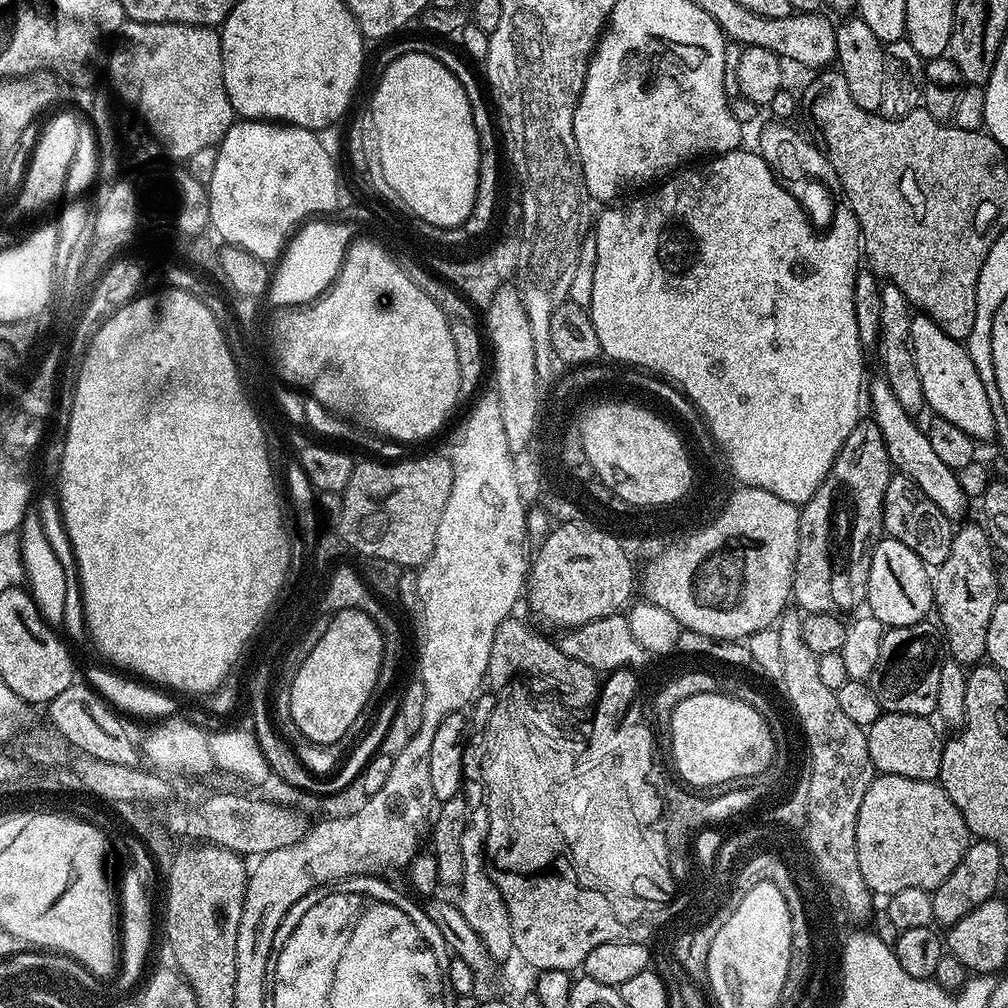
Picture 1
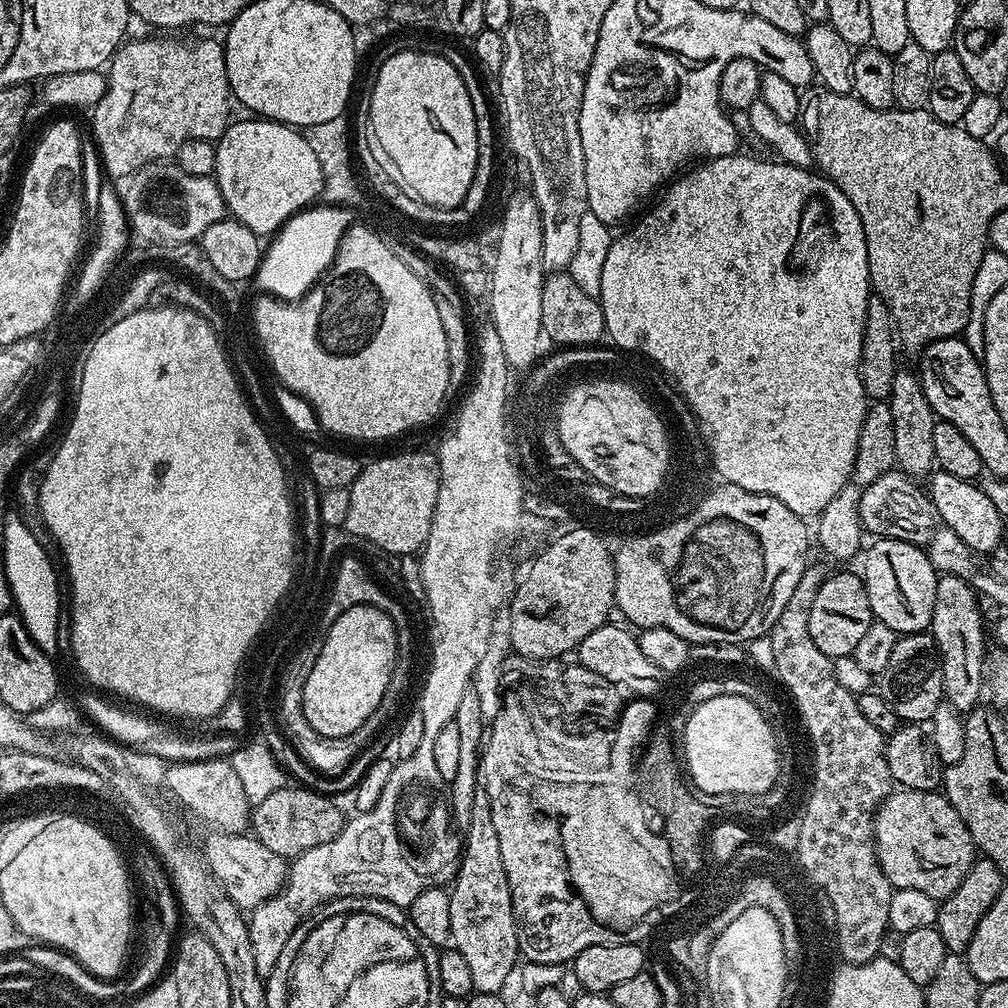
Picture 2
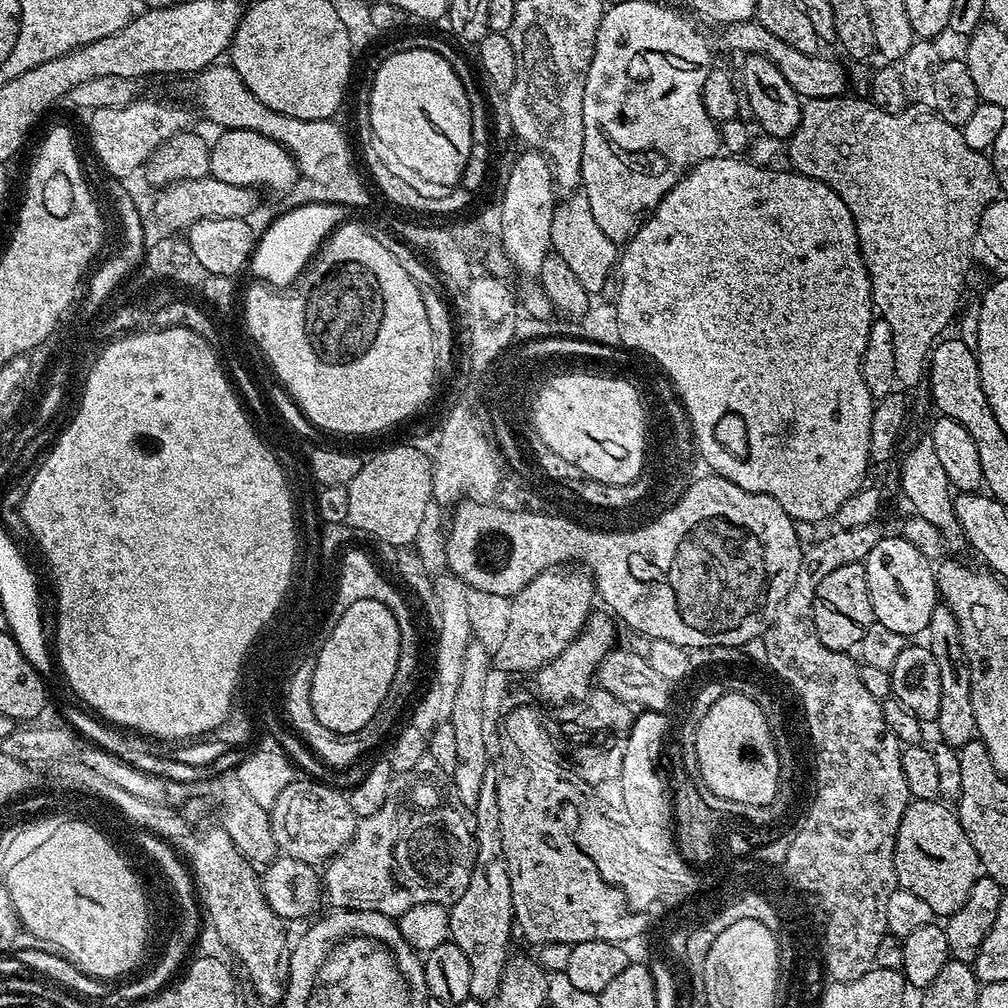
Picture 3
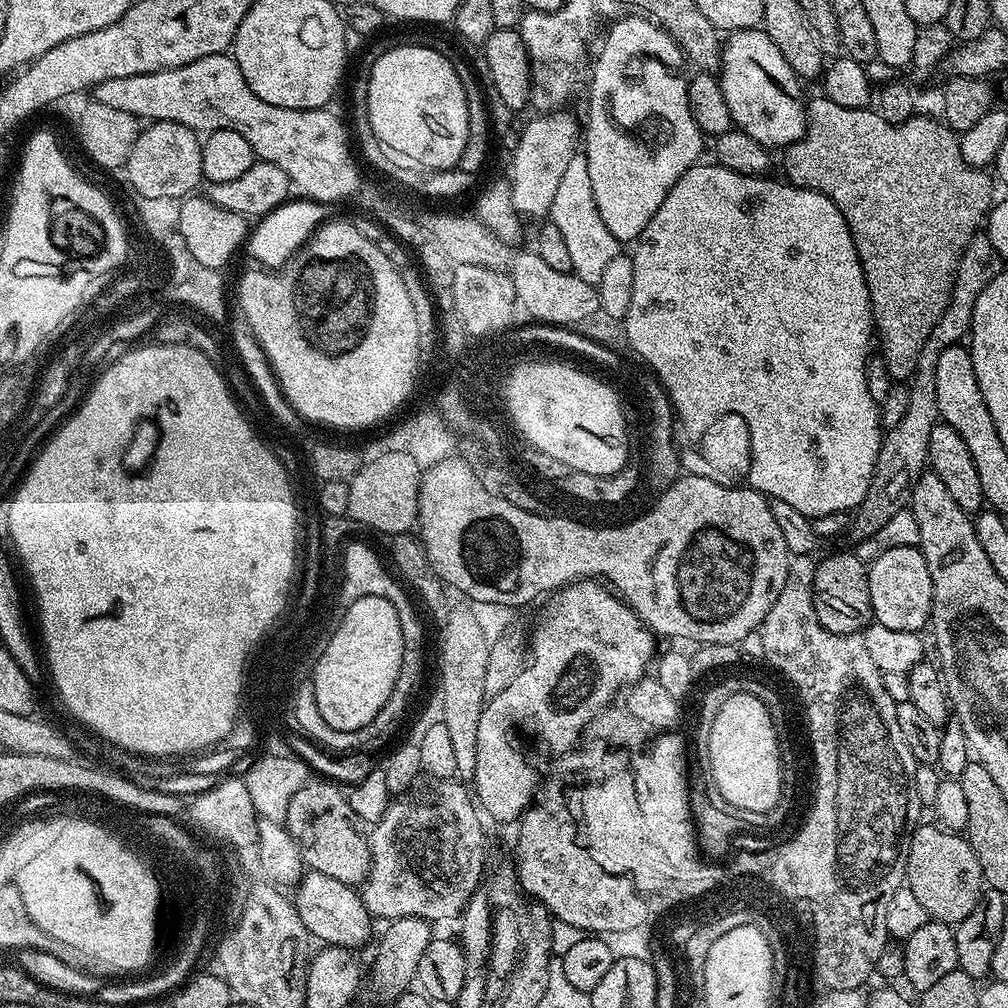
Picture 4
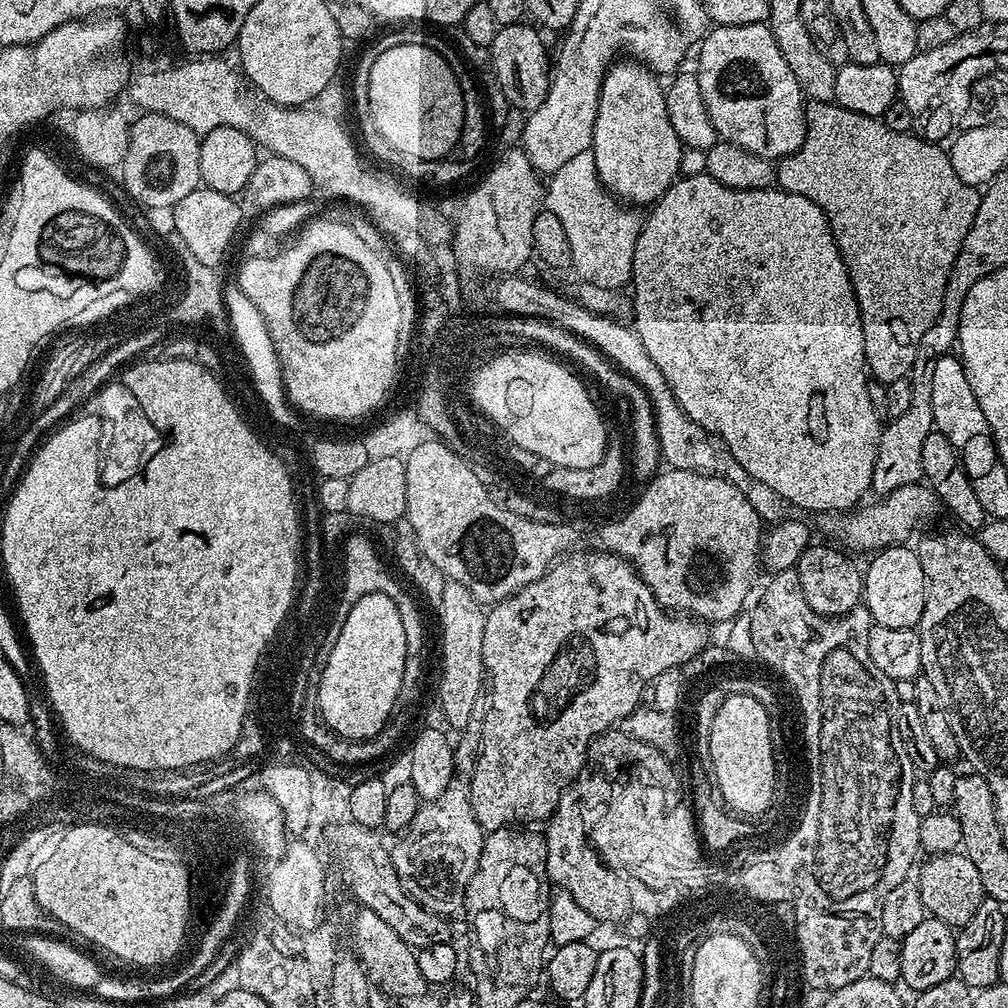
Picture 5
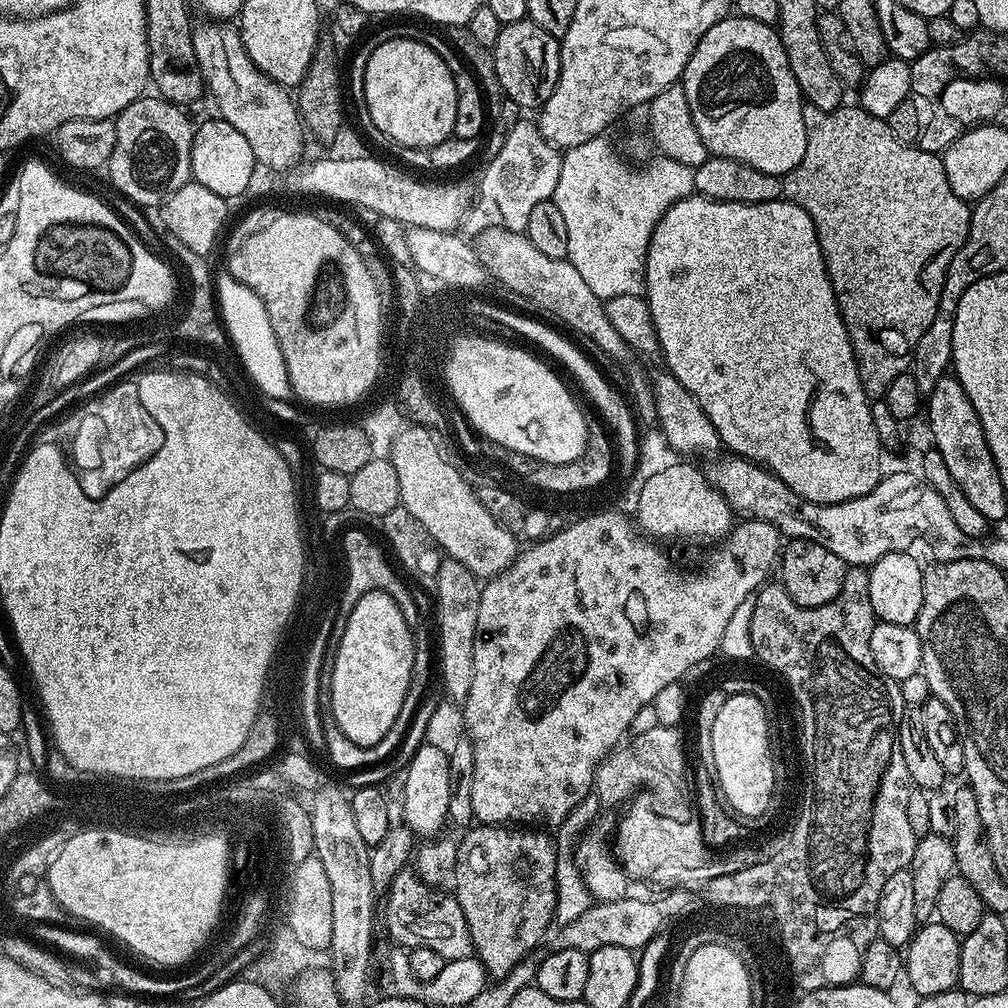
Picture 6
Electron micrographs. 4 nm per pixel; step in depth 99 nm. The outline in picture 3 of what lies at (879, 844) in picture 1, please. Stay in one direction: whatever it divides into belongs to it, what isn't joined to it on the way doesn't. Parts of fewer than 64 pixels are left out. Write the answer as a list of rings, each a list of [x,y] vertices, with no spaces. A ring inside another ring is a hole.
[[[912,800],[898,826],[894,846],[896,883],[918,894],[930,906],[933,917],[952,916],[966,902],[974,882],[980,879],[980,859],[962,830],[959,815],[940,800]]]

